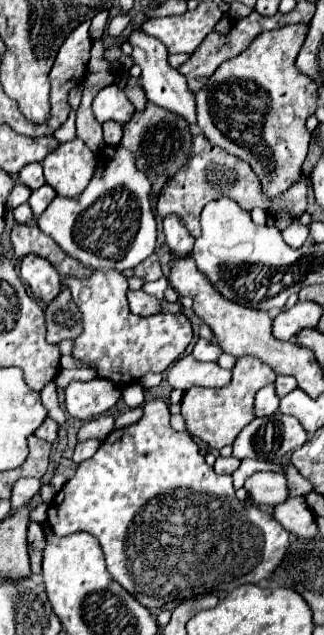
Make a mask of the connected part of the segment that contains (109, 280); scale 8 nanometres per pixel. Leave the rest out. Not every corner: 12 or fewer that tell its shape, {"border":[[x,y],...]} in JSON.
{"border":[[65,277],[83,313],[73,357],[119,387],[191,343],[183,313],[139,317],[127,277]]}

